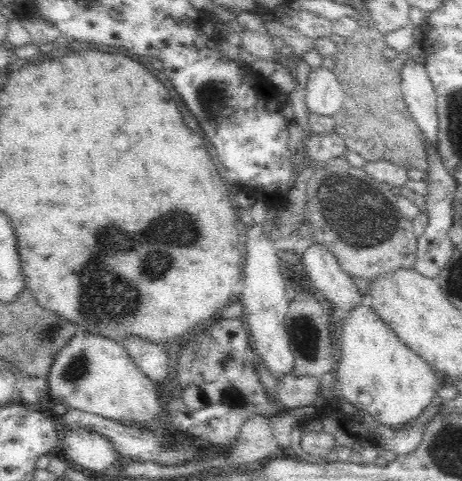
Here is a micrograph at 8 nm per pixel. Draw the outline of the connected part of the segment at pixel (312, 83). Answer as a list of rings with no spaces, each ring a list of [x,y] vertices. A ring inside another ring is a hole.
[[[318,67],[308,74],[304,98],[308,111],[334,117],[342,108],[344,91],[332,70]]]

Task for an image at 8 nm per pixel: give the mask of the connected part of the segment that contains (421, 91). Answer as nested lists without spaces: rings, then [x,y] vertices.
[[[408,57],[400,70],[400,86],[410,114],[425,140],[438,146],[437,96],[425,67]]]

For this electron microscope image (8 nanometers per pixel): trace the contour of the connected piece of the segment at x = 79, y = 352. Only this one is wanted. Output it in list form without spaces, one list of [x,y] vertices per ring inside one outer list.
[[[85,331],[77,333],[54,357],[47,380],[50,398],[62,402],[68,409],[103,416],[126,426],[131,422],[132,426],[154,434],[168,433],[166,430],[152,430],[152,422],[162,410],[155,384],[136,366],[126,347],[112,338]]]

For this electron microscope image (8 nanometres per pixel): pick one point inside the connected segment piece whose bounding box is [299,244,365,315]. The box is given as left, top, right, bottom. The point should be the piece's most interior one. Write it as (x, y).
(331, 283)

